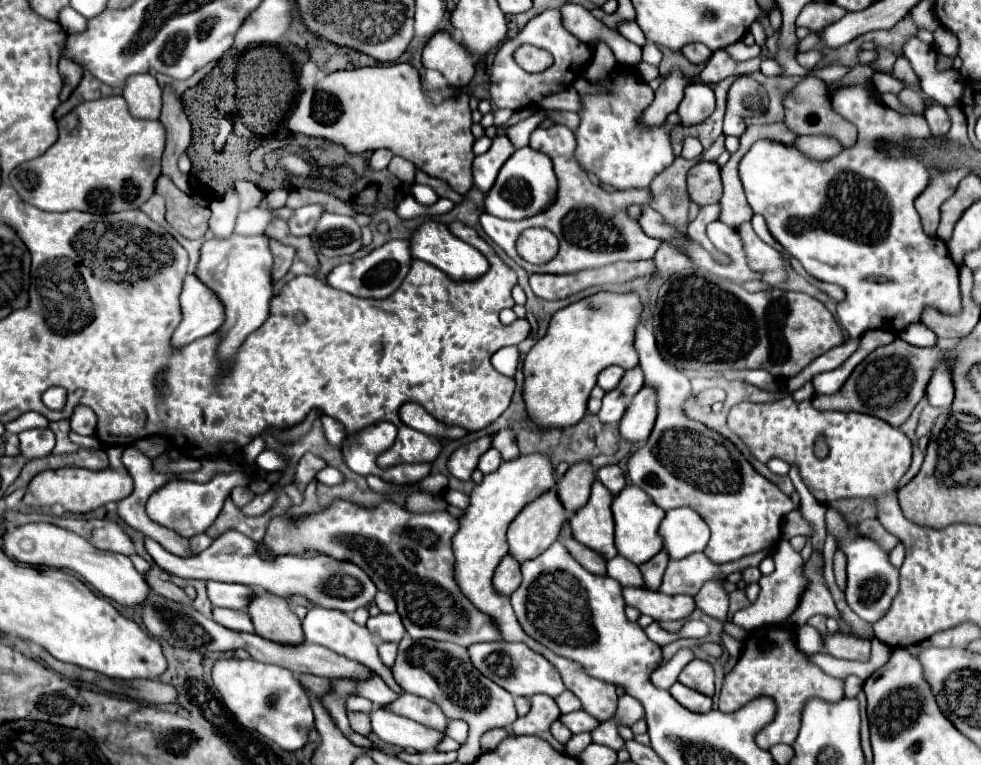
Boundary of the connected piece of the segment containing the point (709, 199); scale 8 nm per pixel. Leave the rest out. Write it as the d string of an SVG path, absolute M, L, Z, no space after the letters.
M701 161L697 163L687 177L687 185L689 185L689 195L691 201L695 201L697 205L711 205L711 203L719 203L721 199L721 167L713 161Z

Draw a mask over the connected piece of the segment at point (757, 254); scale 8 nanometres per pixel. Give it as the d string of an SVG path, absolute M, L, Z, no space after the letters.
M743 223L739 229L739 235L745 243L745 253L749 257L749 265L753 271L763 273L763 283L767 285L777 285L779 281L783 281L783 257L777 249L769 247L767 243L763 243L751 223Z

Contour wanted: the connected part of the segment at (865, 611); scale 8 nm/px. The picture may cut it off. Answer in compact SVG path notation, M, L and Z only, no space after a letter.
M827 507L825 513L825 525L827 533L835 537L839 549L847 557L847 603L849 607L867 623L875 623L881 619L881 609L889 609L891 601L899 593L899 569L889 563L889 553L879 547L879 543L869 541L867 537L861 537L855 527L851 527L845 517L833 509Z

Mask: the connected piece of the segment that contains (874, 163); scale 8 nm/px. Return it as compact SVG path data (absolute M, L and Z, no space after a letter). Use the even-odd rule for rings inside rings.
M863 85L841 87L831 93L831 107L837 115L845 117L857 127L857 143L827 161L815 161L803 155L795 145L769 139L757 141L739 165L739 177L753 213L765 217L775 241L781 243L787 255L797 257L809 275L845 287L847 297L837 305L837 317L851 339L861 337L869 329L887 329L899 333L909 323L917 323L919 313L927 305L939 309L941 313L959 313L959 267L953 263L945 241L933 239L923 231L919 213L913 207L913 201L929 185L931 173L923 161L911 155L891 159L875 145L875 141L907 145L907 139L929 139L931 133L927 121L919 119L917 115L901 117L881 101L875 101ZM869 275L883 275L891 281L879 285L867 281Z

